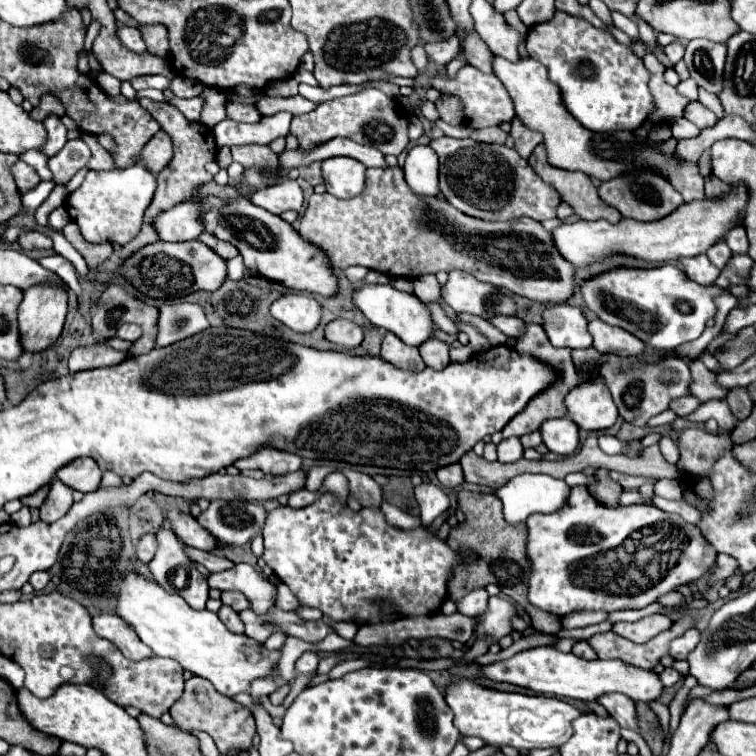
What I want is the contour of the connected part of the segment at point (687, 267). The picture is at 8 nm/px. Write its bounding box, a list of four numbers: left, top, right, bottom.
[682,255,720,285]

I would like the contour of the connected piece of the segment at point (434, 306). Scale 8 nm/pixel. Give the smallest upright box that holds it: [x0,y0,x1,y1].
[428,303,460,335]

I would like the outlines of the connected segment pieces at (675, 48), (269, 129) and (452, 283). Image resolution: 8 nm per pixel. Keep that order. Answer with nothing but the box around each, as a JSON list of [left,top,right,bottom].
[[664,41,684,63],[212,113,290,147],[442,271,516,319]]

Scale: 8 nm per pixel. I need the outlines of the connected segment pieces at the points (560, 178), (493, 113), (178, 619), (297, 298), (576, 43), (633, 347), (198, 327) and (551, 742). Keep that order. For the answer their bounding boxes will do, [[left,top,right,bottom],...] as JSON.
[[528,143,622,223],[430,69,514,129],[116,571,280,697],[270,293,320,333],[526,11,654,131],[588,319,646,357],[156,301,210,347],[446,677,580,751]]

